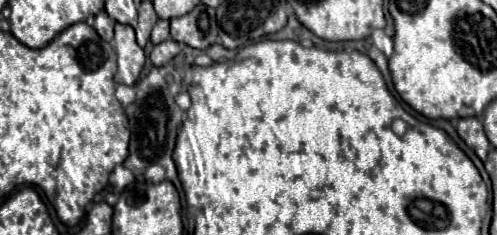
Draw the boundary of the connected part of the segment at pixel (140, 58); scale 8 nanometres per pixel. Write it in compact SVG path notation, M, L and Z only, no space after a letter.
M116 23L114 28L114 49L116 49L118 73L116 73L116 83L120 85L134 85L146 55L142 47L136 43L134 29L130 25Z

